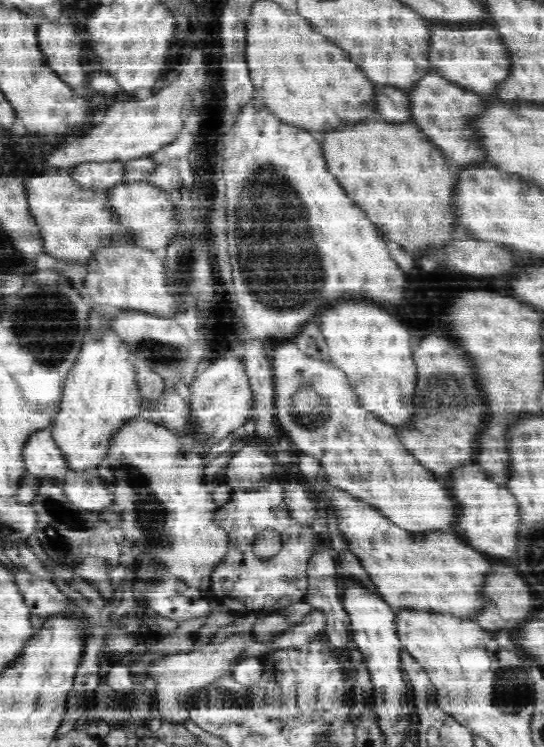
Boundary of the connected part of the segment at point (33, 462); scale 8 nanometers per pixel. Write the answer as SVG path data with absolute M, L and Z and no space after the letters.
M51 430L33 434L25 449L26 467L38 477L65 476L70 470L69 455L54 438Z

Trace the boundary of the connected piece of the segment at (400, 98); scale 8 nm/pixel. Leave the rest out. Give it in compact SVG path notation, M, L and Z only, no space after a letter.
M382 90L380 92L380 104L382 104L382 120L394 122L394 124L414 124L414 103L410 94L402 90Z

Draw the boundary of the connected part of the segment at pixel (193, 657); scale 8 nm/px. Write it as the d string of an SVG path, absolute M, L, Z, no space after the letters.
M252 628L248 630L240 630L240 632L234 632L232 636L220 640L220 642L212 642L204 648L204 652L190 652L190 654L176 654L176 656L170 656L162 662L158 662L154 668L152 668L152 674L158 676L158 682L160 686L156 686L158 691L158 698L160 702L166 698L178 698L188 694L192 688L198 688L202 684L212 684L212 682L218 682L220 678L224 676L233 678L232 672L238 664L238 660L244 656L246 648L250 648L254 642L258 642L256 634Z

